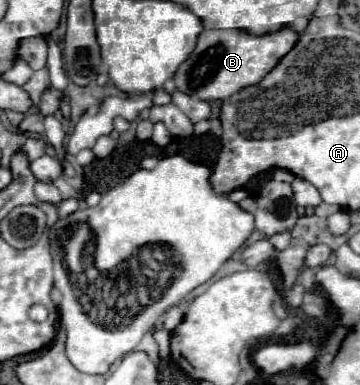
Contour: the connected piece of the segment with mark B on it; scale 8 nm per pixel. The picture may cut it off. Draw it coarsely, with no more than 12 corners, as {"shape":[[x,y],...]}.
{"shape":[[287,26],[253,36],[203,30],[175,84],[227,100],[297,44]]}

